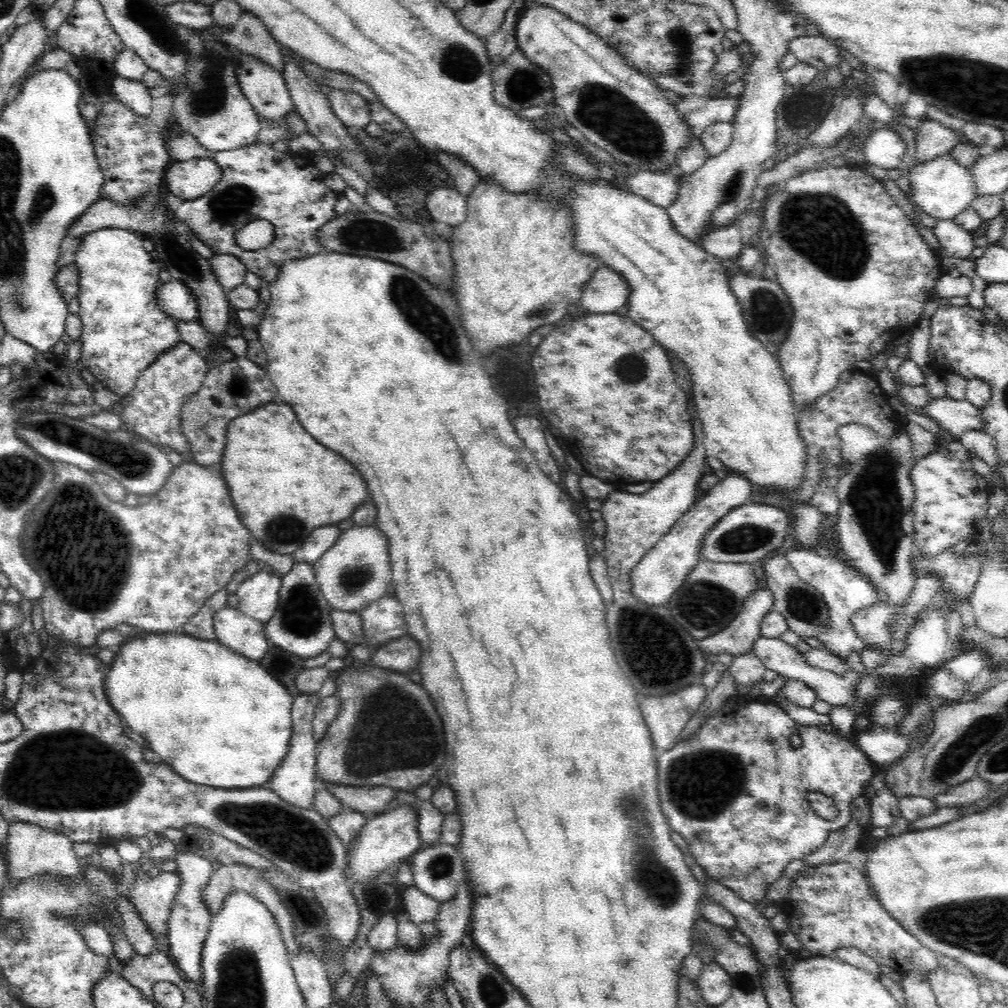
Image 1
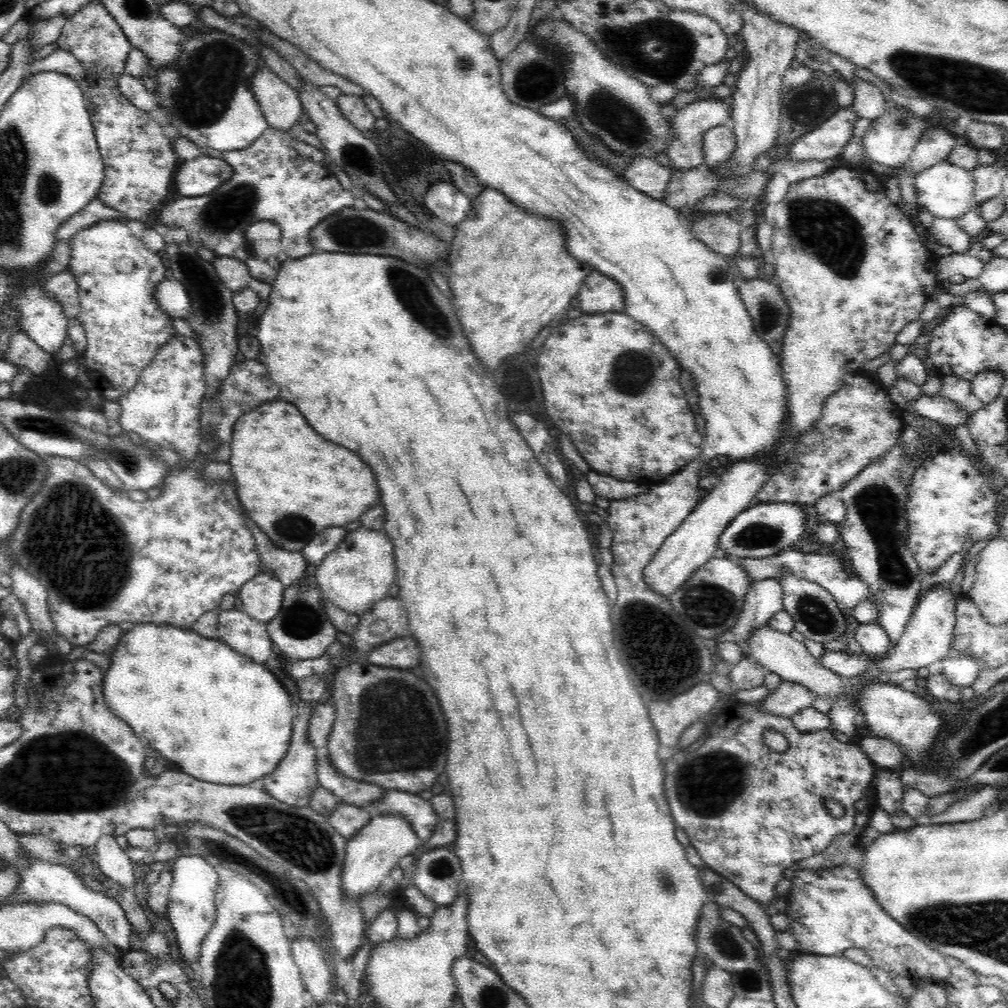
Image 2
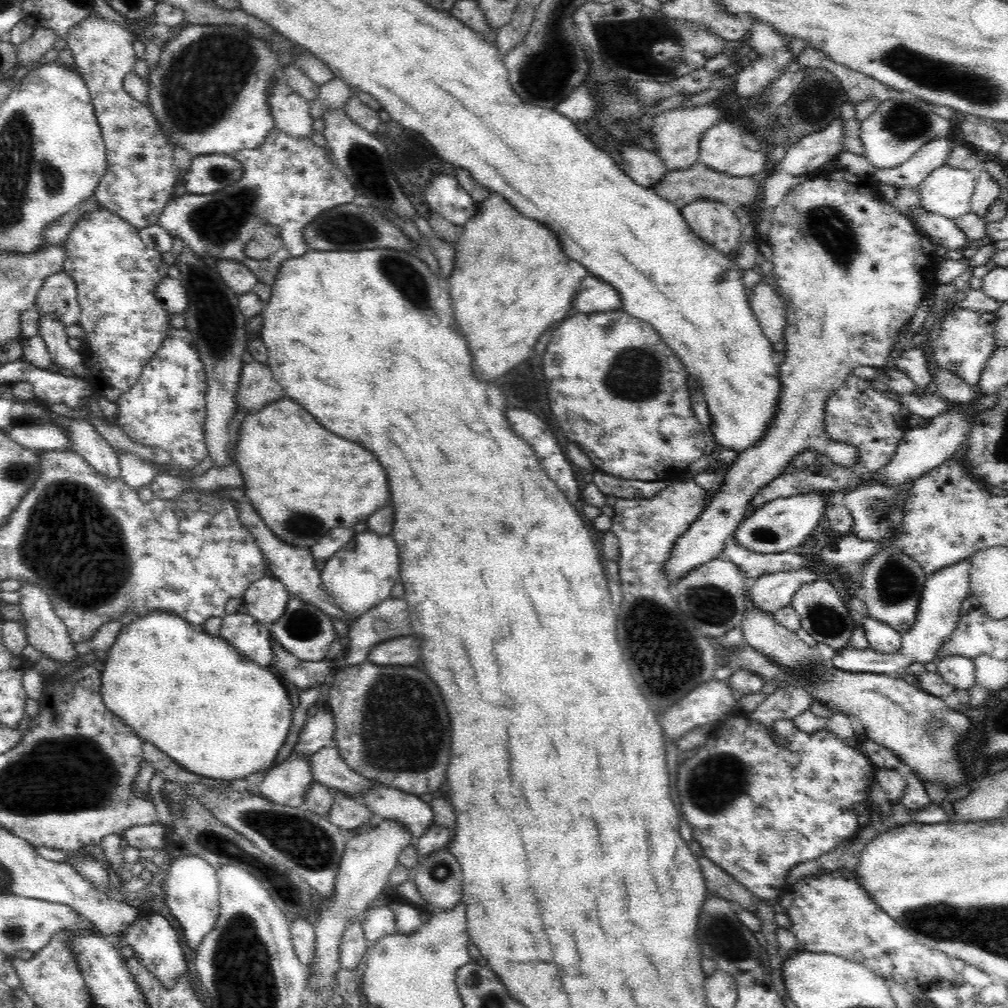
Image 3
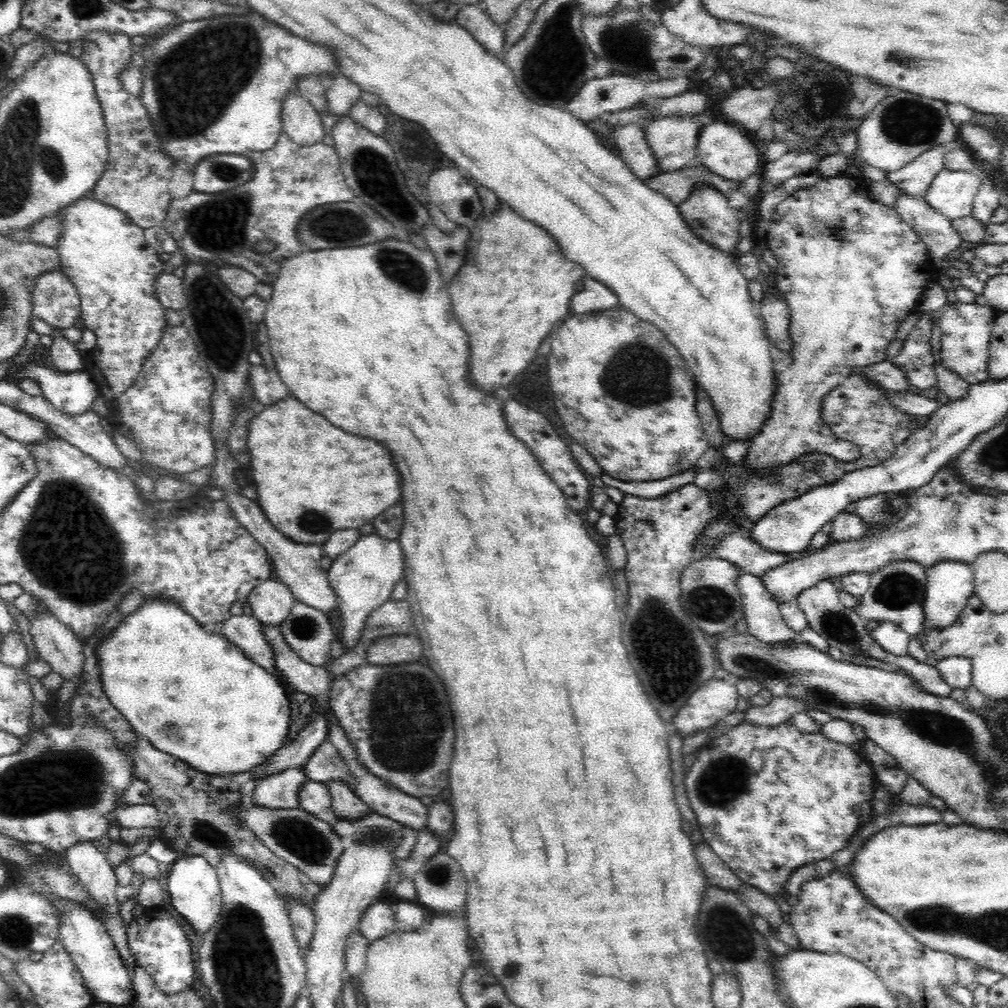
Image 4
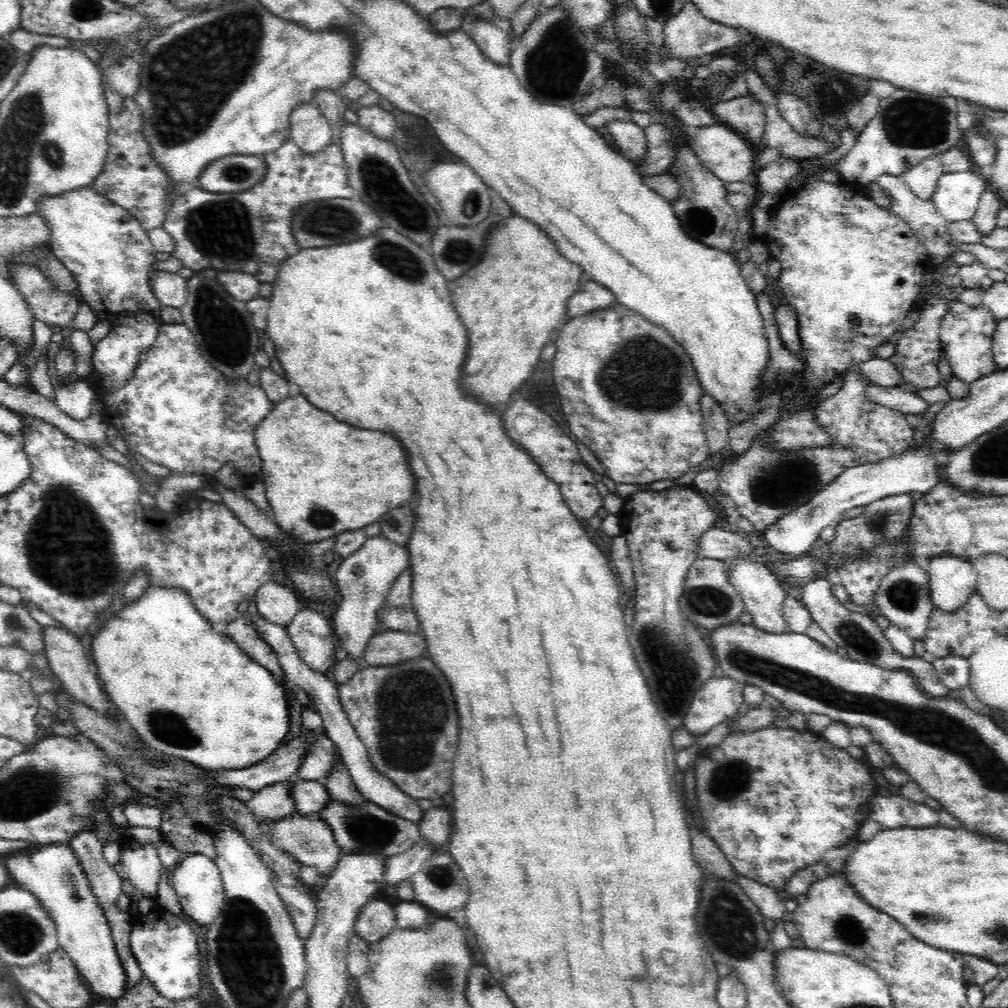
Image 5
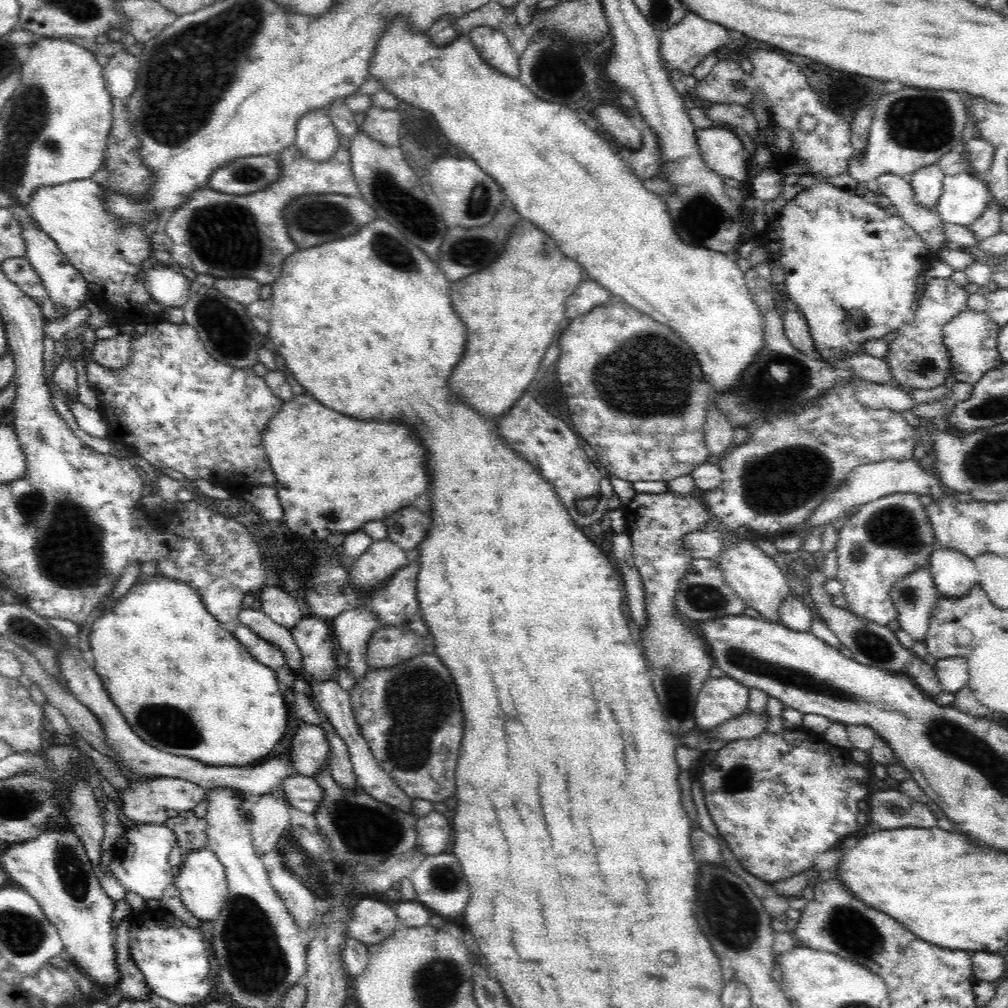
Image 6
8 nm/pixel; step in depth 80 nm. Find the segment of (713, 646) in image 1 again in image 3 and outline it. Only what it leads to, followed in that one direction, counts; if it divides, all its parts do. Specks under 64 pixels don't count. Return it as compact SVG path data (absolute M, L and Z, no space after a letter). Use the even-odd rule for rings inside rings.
M800 568L792 572L772 572L755 580L751 590L752 603L759 610L776 614L779 608L790 605L799 588L821 579L821 574Z

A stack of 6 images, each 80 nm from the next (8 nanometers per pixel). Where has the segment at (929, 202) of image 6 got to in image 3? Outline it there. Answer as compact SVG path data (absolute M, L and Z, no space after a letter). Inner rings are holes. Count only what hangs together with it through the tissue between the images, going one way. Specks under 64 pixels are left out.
M937 139L925 145L916 155L896 168L878 169L874 177L877 181L890 184L898 189L919 190L924 178L936 168L946 165L955 143L952 139Z

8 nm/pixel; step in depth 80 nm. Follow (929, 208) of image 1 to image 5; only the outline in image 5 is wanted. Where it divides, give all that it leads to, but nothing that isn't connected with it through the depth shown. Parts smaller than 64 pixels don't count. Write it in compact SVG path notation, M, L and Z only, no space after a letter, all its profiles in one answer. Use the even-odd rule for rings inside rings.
M975 169L946 172L937 179L938 186L932 202L940 215L950 223L970 220L976 215L980 198L988 187L986 180Z

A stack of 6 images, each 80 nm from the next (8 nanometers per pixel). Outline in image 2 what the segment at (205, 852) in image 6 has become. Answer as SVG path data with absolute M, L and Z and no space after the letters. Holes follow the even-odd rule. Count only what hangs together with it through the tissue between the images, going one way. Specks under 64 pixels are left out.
M179 853L171 861L170 871L173 876L172 886L169 892L169 903L166 916L172 923L176 932L176 942L183 959L188 964L197 964L202 941L214 926L216 920L216 888L219 884L219 876L215 866L212 866L205 858L192 853Z

